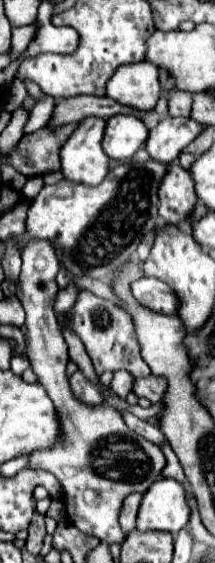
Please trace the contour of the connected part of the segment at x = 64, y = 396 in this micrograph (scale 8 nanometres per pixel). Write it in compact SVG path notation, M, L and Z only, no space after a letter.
M30 241L24 247L22 271L16 283L16 297L26 311L26 355L38 381L56 403L62 425L62 443L54 449L32 453L28 467L50 471L60 481L66 519L76 525L76 529L86 535L94 535L104 543L122 543L124 531L118 523L122 501L130 493L146 493L148 487L158 481L162 469L166 467L166 457L158 445L152 445L150 441L144 441L144 437L134 433L122 421L122 415L108 403L92 407L74 397L68 385L68 375L64 375L68 365L68 345L62 337L62 327L52 311L58 293L54 281L58 269L58 257L46 241Z

